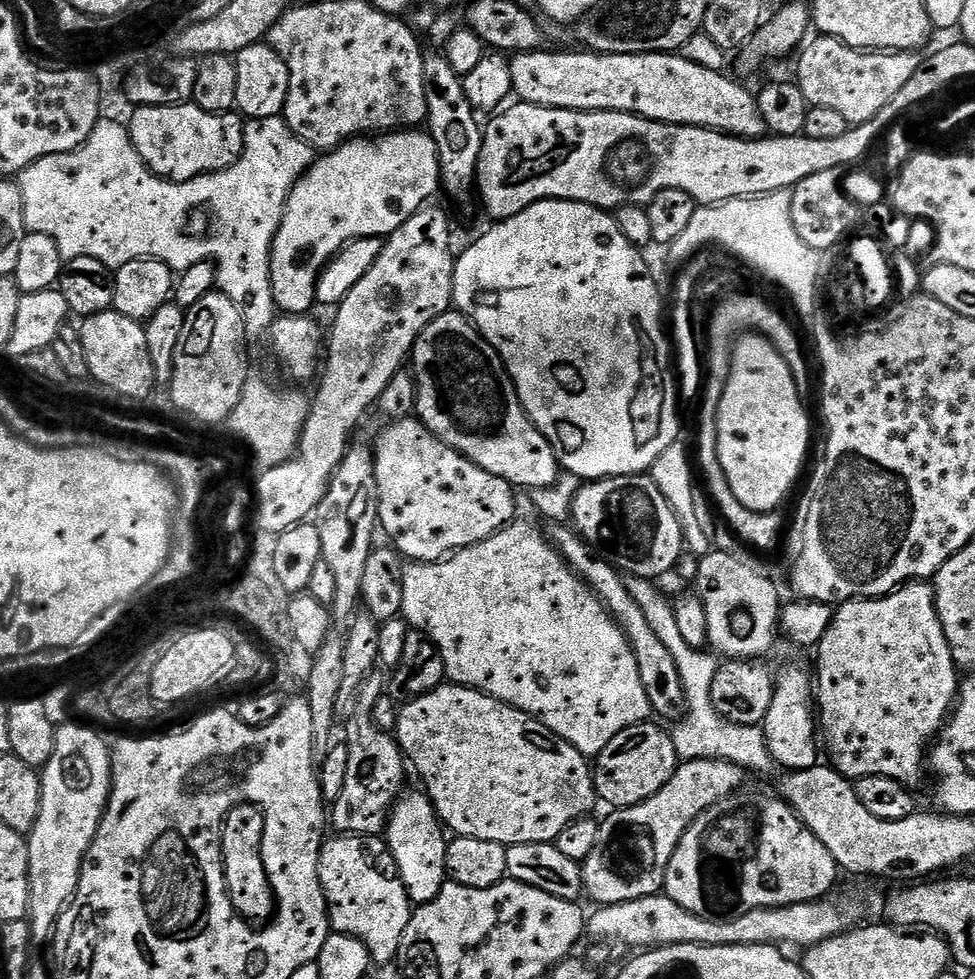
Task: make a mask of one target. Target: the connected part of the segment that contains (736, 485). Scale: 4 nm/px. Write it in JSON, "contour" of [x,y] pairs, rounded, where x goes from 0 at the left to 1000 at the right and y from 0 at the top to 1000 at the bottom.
{"contour":[[[763,341],[756,346],[751,356],[751,377],[734,424],[736,472],[741,472],[741,480],[745,480],[745,492],[749,492],[753,509],[774,523],[794,523],[801,518],[799,515],[811,505],[829,466],[833,437],[829,434],[829,421],[816,396],[819,396],[818,390],[812,385],[806,366],[802,366],[785,343]]]}

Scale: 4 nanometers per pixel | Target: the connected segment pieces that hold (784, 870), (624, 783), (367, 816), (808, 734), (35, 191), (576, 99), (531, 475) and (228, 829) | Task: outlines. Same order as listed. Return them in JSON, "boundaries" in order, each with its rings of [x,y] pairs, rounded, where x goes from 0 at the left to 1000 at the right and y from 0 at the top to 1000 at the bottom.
{"boundaries":[[[[767,808],[752,809],[728,823],[728,827],[721,829],[695,860],[695,868],[691,868],[687,885],[683,885],[679,911],[695,921],[699,930],[708,930],[708,934],[716,934],[725,940],[752,940],[769,930],[804,927],[808,923],[842,919],[858,906],[857,877],[821,839],[803,813]]],[[[669,739],[651,740],[638,746],[626,754],[626,762],[610,773],[607,797],[611,801],[612,814],[618,820],[621,817],[625,826],[654,823],[654,819],[671,815],[671,811],[675,811],[675,807],[679,807],[693,790],[695,773],[688,751]]],[[[389,685],[378,686],[377,692],[373,694],[373,700],[369,702],[369,708],[365,710],[365,718],[361,720],[361,726],[356,728],[355,735],[357,735],[357,745],[354,746],[352,755],[355,757],[357,762],[357,769],[359,770],[359,782],[355,782],[355,799],[351,799],[351,811],[347,811],[347,815],[339,822],[338,825],[338,842],[345,845],[344,849],[349,852],[364,852],[367,854],[390,854],[391,851],[397,847],[398,835],[406,820],[410,816],[412,810],[415,808],[414,805],[414,780],[416,784],[416,773],[414,767],[411,766],[410,761],[406,759],[405,751],[401,748],[394,748],[384,737],[382,730],[384,729],[384,717],[388,717],[390,711],[395,710],[396,707],[396,695],[390,692]]],[[[812,682],[809,686],[796,691],[794,717],[790,717],[790,725],[783,737],[784,752],[788,755],[788,765],[793,775],[802,780],[806,787],[817,784],[836,784],[837,748],[839,752],[839,735],[835,730],[835,695],[821,682]]],[[[286,117],[281,121],[254,123],[251,126],[250,152],[244,161],[244,165],[240,165],[234,172],[228,173],[227,176],[216,176],[210,180],[204,180],[198,184],[181,188],[177,184],[167,184],[164,180],[158,179],[148,169],[142,153],[137,153],[133,137],[126,126],[122,127],[119,123],[105,121],[98,126],[92,141],[88,141],[88,145],[84,149],[80,149],[76,154],[68,157],[55,157],[54,159],[43,161],[19,177],[18,187],[23,194],[25,232],[29,237],[47,239],[47,243],[55,243],[55,248],[59,251],[59,255],[67,268],[76,264],[88,264],[91,261],[92,264],[101,264],[101,268],[105,268],[110,274],[118,276],[129,272],[129,268],[137,268],[138,266],[165,266],[167,270],[171,270],[176,275],[177,279],[184,280],[208,266],[216,266],[218,268],[234,266],[234,274],[244,274],[244,278],[248,282],[252,282],[255,288],[258,289],[259,295],[267,296],[267,293],[272,293],[273,281],[277,278],[275,269],[279,263],[279,248],[285,239],[285,231],[291,222],[291,207],[297,202],[299,191],[312,181],[313,176],[320,171],[321,166],[322,152],[310,141],[302,138],[295,126],[292,125],[290,117]]],[[[562,52],[530,53],[524,58],[525,92],[538,106],[594,114],[650,114],[664,123],[731,131],[746,139],[779,141],[785,138],[784,122],[772,95],[754,86],[747,76],[716,67],[701,55]]],[[[454,319],[445,325],[445,329],[441,329],[441,333],[437,333],[437,337],[433,337],[423,354],[421,379],[427,389],[426,424],[457,456],[473,462],[494,480],[514,486],[533,501],[559,498],[576,485],[566,453],[546,434],[545,427],[537,422],[529,401],[529,391],[523,386],[515,366],[475,319]]],[[[241,821],[234,829],[230,846],[226,850],[226,863],[230,873],[230,904],[234,906],[238,930],[263,946],[278,941],[285,926],[271,884],[270,855],[271,827],[266,821]]]]}

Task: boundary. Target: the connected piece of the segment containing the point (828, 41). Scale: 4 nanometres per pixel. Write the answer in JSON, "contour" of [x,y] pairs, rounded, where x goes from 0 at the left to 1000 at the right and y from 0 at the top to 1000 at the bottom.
{"contour":[[[837,35],[819,50],[821,62],[816,65],[814,85],[821,89],[832,109],[847,108],[847,112],[856,112],[858,116],[864,116],[864,121],[868,121],[871,129],[892,125],[892,121],[896,121],[896,116],[901,116],[901,112],[905,112],[905,108],[909,108],[909,104],[913,104],[913,100],[917,100],[921,92],[925,92],[925,88],[933,84],[933,80],[937,80],[937,75],[943,72],[946,64],[944,56],[943,52],[883,51],[874,49],[854,37]]]}

